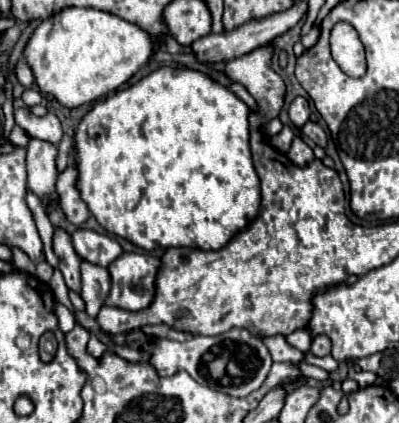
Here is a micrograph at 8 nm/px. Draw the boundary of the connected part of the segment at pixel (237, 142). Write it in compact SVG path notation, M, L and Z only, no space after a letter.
M160 67L154 73L146 75L144 79L136 81L134 85L112 93L104 101L96 103L90 113L86 113L76 129L76 143L74 143L74 163L78 167L78 189L82 199L86 201L90 213L96 221L112 235L124 237L130 243L152 251L152 249L168 249L168 247L198 247L198 249L222 249L236 233L250 227L250 221L258 217L260 209L260 179L252 165L250 153L250 125L248 125L248 105L236 97L234 91L220 85L218 81L210 79L202 71L194 69L180 69L180 67Z

